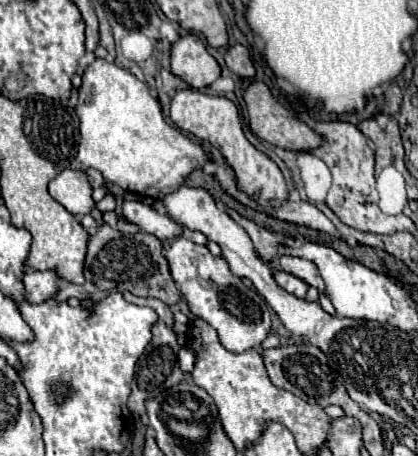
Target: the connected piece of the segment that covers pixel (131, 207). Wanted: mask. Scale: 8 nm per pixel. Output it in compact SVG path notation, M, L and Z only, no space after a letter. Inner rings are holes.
M123 202L121 206L123 216L137 224L141 230L157 236L159 240L167 240L167 238L177 238L183 234L183 226L173 222L169 216L159 214L157 210L153 210L151 206L143 204L143 202Z

